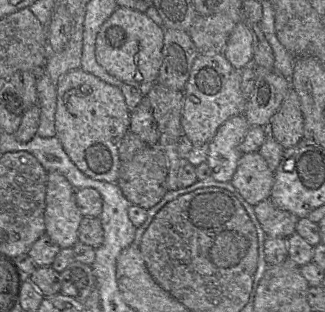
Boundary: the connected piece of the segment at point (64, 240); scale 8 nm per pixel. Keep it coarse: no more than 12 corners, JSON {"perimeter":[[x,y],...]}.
{"perimeter":[[48,171],[45,232],[60,248],[78,241],[76,189]]}

